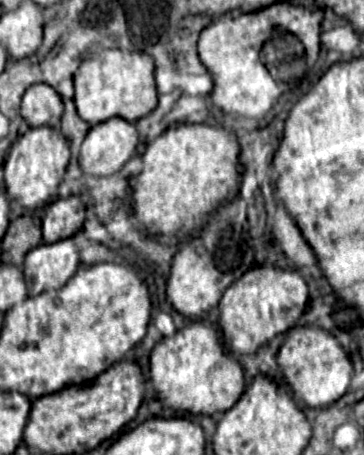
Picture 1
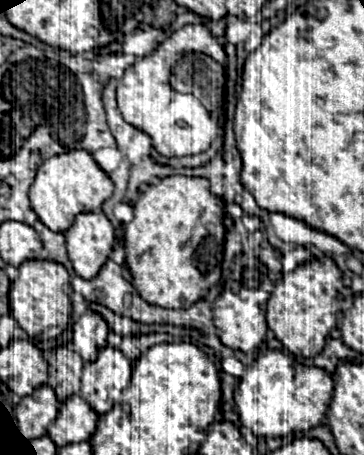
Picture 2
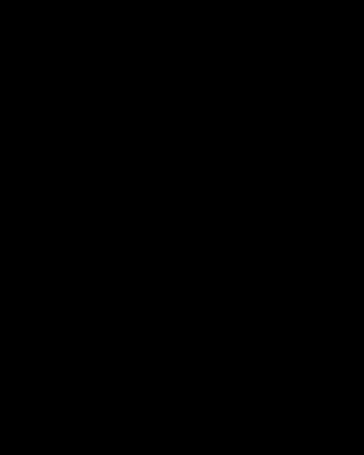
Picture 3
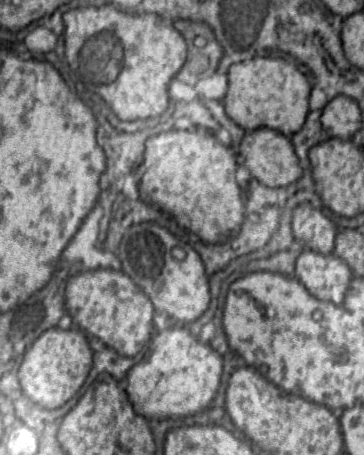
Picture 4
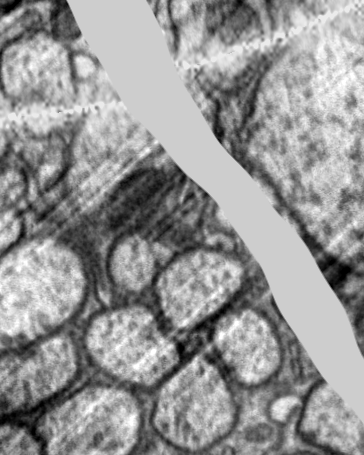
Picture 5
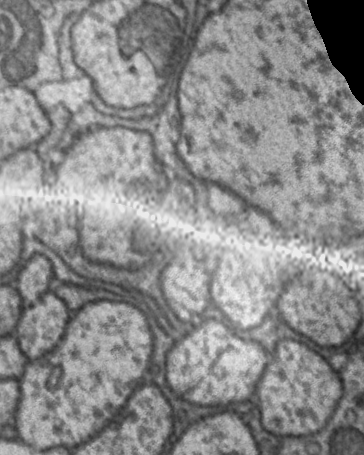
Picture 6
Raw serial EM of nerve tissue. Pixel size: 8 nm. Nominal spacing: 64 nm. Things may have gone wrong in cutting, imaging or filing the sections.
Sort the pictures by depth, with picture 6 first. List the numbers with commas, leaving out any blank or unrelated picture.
6, 5, 2, 1, 4

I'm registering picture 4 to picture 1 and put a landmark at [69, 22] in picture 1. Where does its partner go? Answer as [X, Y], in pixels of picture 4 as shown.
[316, 35]

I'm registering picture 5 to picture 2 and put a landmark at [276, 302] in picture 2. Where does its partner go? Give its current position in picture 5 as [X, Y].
[176, 264]

